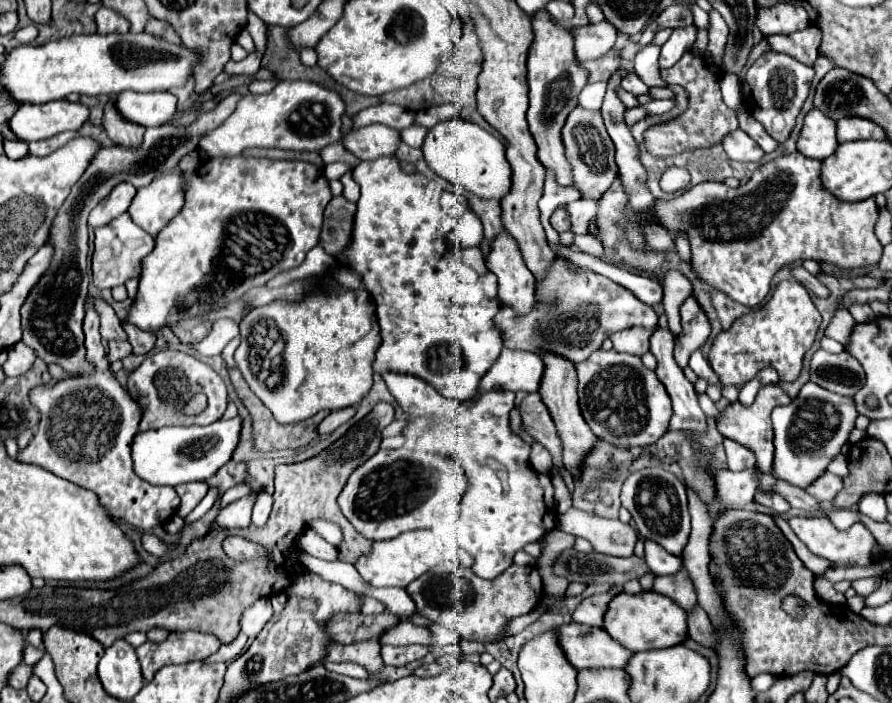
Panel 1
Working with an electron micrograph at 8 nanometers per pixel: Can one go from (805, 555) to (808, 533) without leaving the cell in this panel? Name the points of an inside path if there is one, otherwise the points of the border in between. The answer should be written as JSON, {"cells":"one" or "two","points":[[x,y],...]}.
{"cells":"two","points":[[788,518],[788,523],[793,532],[799,537],[799,540],[813,554],[830,560],[835,566]]}

